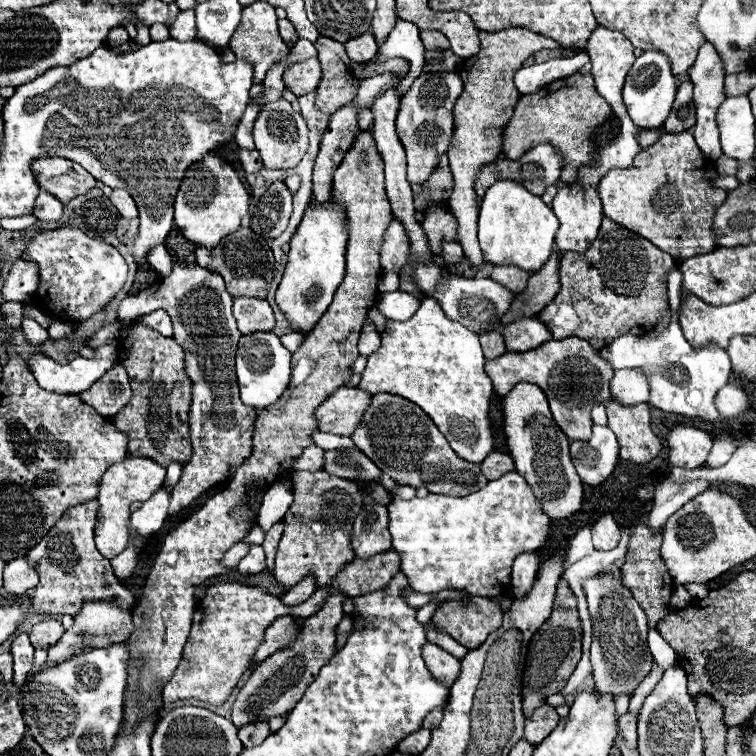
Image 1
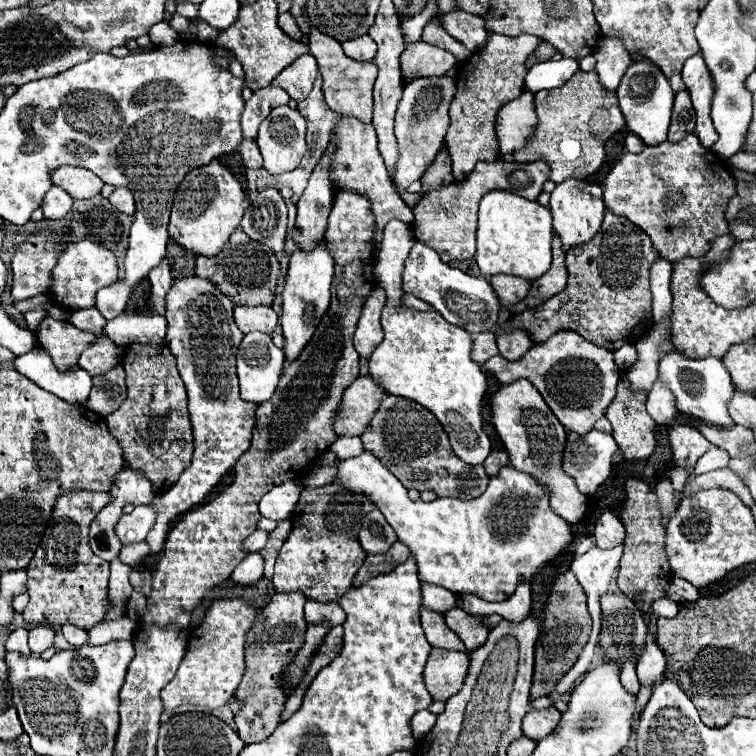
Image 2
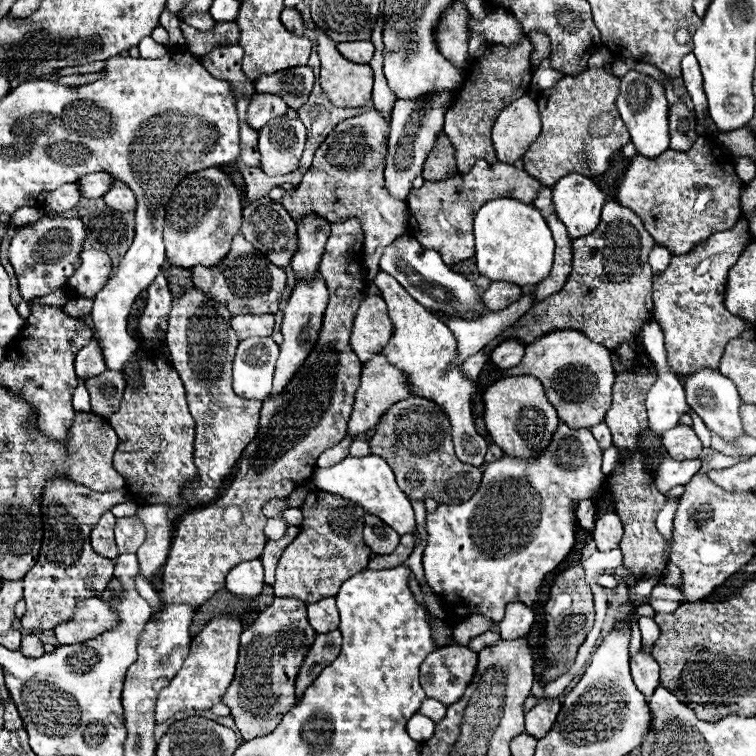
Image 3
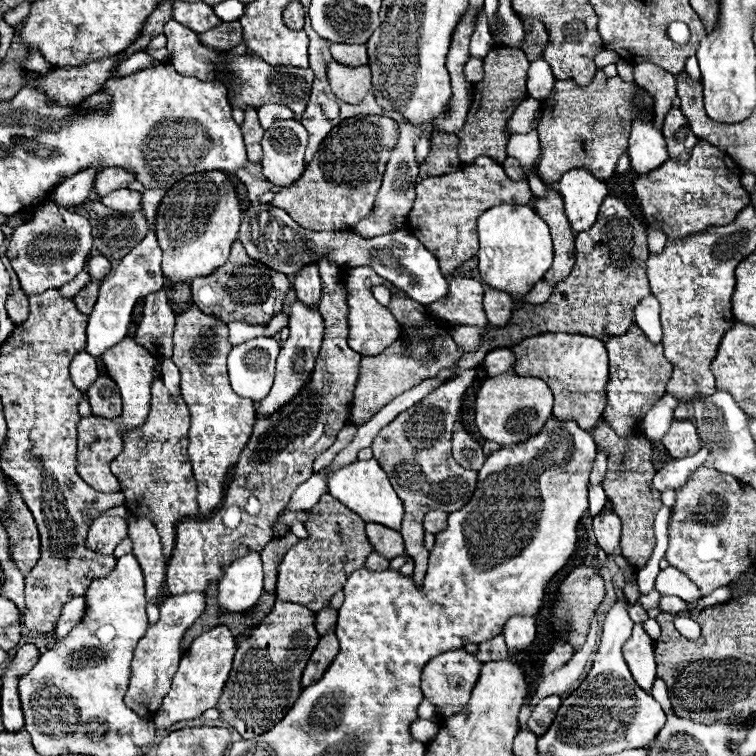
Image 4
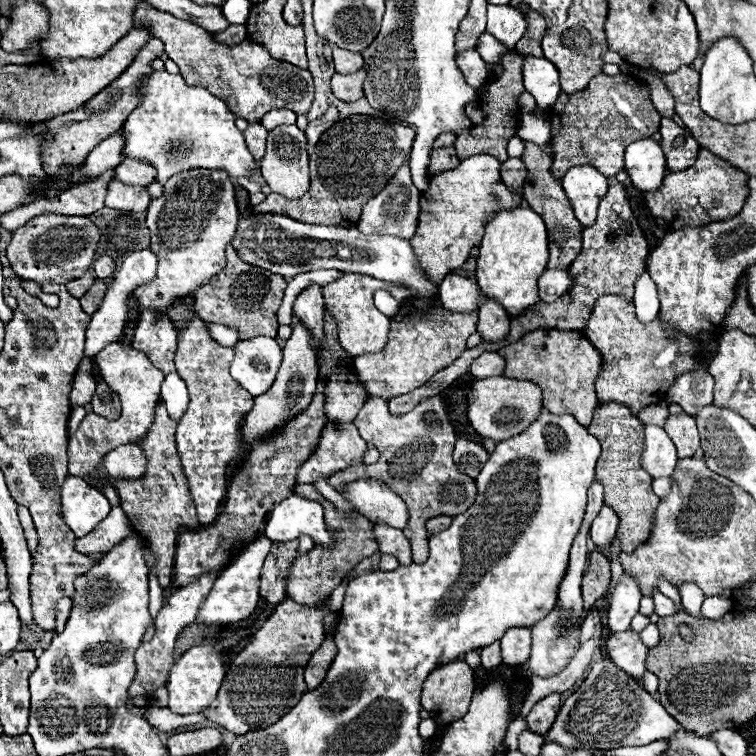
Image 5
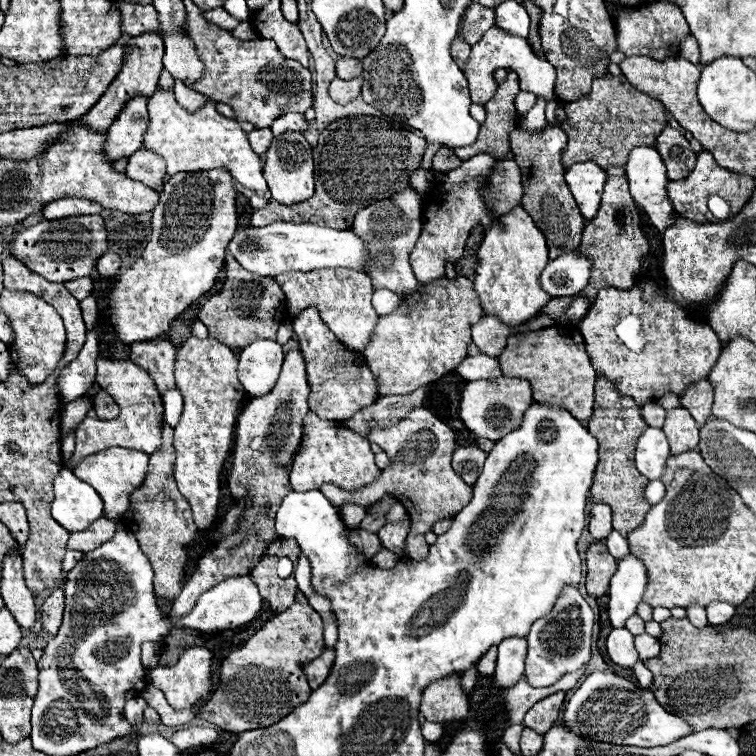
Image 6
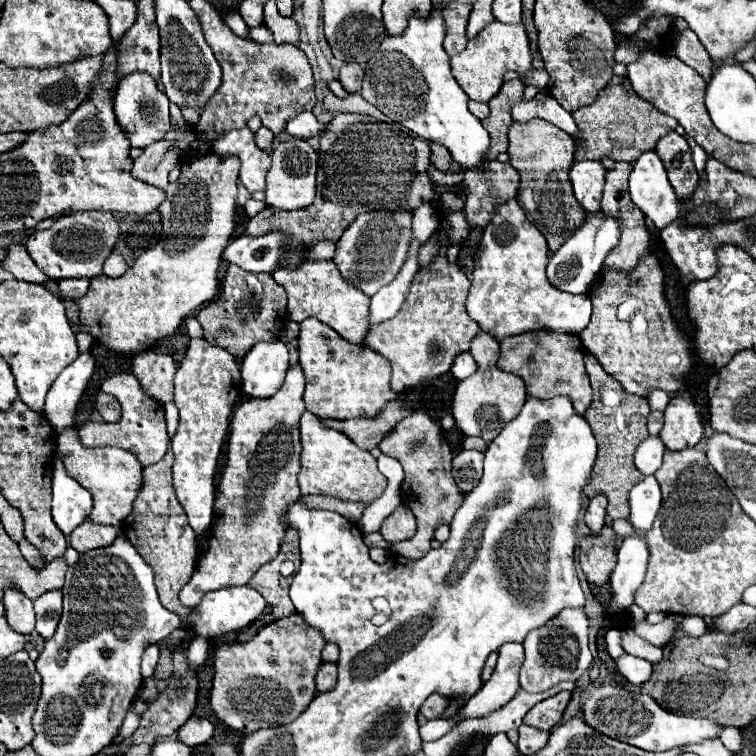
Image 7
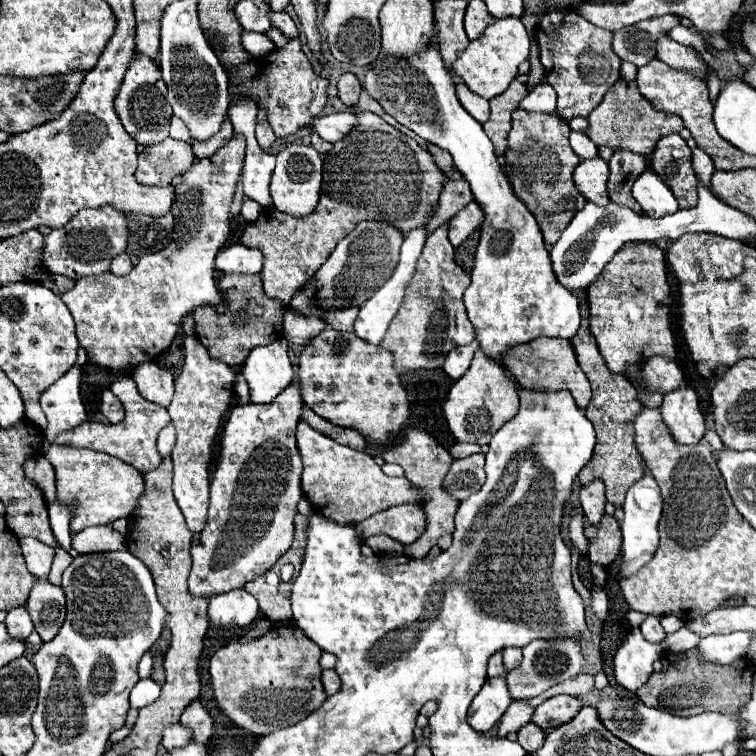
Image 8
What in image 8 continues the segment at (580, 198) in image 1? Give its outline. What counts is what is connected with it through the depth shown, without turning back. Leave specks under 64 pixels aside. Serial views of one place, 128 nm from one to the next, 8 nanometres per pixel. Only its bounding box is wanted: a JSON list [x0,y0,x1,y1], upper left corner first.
[574,156,610,206]

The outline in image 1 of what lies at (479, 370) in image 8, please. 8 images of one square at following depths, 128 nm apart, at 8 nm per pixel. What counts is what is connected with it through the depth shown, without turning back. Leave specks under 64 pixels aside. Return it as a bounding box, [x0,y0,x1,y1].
[492,266,584,518]

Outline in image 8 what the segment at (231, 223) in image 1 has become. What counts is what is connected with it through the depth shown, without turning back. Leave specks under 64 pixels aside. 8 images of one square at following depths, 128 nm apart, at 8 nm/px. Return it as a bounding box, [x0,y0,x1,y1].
[60,134,246,372]

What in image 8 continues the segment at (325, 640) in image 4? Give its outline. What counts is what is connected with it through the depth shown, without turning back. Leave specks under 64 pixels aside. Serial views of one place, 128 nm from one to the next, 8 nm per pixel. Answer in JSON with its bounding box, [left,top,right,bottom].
[322,670,342,696]

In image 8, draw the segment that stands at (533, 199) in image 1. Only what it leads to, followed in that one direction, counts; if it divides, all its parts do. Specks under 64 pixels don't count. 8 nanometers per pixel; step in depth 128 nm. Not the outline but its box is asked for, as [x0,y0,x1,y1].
[364,44,580,364]

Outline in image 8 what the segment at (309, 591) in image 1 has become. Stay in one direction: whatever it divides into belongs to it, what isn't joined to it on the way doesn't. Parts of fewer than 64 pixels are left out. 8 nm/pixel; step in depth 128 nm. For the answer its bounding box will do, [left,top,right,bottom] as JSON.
[210,624,326,734]

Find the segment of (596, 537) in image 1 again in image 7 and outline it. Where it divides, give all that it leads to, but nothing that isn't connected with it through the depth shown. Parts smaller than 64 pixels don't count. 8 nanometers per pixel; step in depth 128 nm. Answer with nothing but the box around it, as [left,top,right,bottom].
[584,494,606,532]

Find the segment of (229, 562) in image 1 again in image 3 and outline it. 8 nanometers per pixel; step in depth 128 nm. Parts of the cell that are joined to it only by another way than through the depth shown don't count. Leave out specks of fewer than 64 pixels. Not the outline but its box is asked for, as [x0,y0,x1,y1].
[266,514,286,540]

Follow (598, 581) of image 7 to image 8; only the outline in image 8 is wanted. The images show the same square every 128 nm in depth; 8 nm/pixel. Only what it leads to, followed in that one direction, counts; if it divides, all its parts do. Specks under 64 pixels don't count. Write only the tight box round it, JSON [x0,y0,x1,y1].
[584,514,622,566]

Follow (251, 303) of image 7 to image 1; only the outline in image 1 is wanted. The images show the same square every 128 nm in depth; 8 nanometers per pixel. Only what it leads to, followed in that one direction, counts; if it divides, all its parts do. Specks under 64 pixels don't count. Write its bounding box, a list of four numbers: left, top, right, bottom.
[196,228,274,300]

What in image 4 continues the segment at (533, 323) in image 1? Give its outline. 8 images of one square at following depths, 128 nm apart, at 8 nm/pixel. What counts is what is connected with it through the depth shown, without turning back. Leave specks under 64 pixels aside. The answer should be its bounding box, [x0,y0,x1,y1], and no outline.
[484,348,514,376]

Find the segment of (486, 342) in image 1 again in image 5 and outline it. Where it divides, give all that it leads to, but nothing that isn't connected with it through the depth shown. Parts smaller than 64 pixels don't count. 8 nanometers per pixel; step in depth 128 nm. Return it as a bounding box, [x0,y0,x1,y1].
[328,396,476,564]

